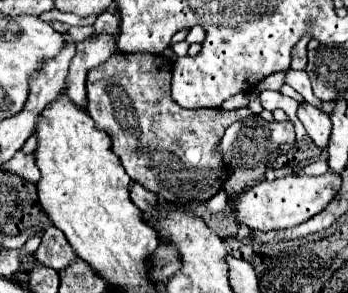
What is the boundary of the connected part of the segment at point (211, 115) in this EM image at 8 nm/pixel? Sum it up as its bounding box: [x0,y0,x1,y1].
[87,55,253,209]

